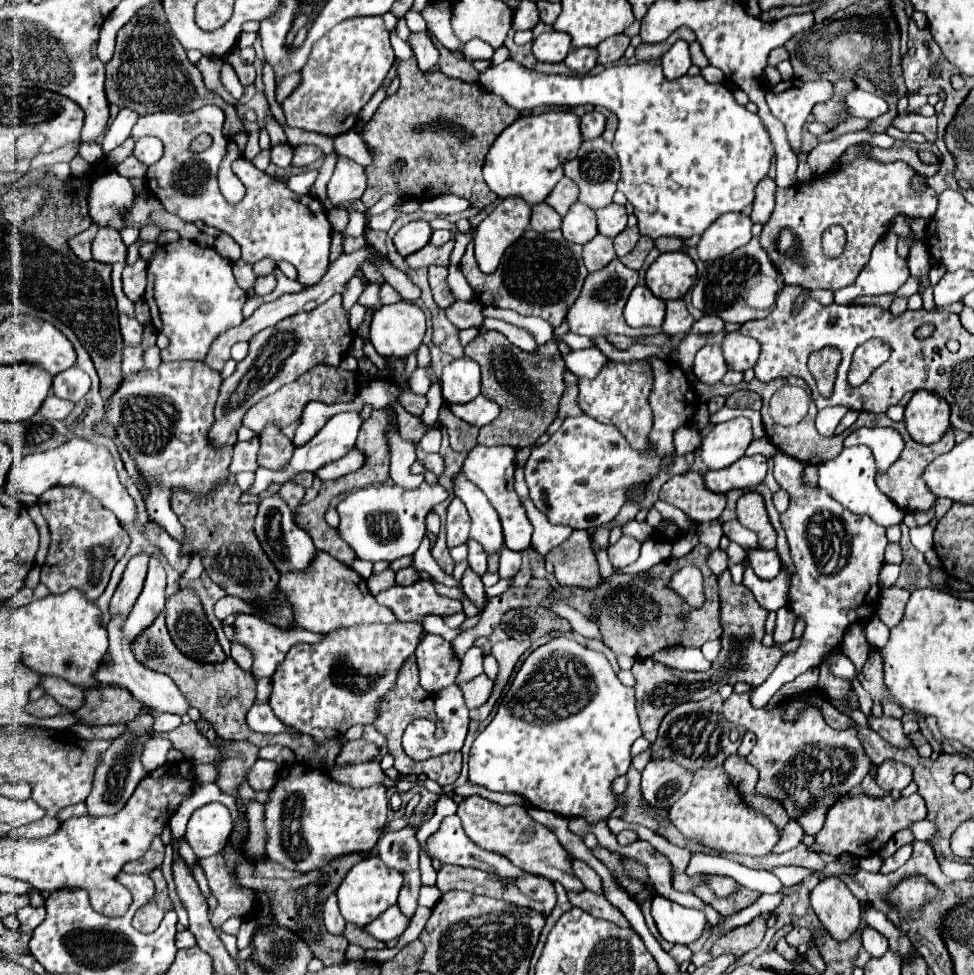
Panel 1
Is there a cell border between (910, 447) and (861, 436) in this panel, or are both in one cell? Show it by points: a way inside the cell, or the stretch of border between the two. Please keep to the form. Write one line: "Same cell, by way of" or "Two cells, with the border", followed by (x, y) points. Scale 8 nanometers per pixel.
Two cells, with the border (853, 429), (858, 429), (859, 427), (888, 427), (900, 433), (904, 441), (903, 452), (893, 463), (893, 466), (886, 470)

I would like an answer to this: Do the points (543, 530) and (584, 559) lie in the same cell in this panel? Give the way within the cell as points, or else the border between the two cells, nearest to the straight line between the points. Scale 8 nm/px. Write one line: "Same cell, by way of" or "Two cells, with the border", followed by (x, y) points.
Two cells, with the border (546, 561), (548, 552), (562, 544), (566, 538), (569, 538), (573, 529)

